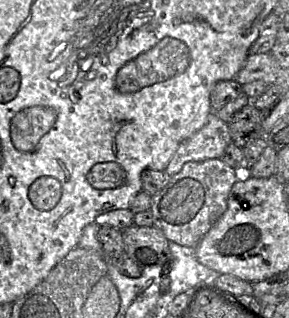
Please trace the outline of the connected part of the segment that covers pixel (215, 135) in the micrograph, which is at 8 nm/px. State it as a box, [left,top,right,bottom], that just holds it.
[164,111,231,176]

